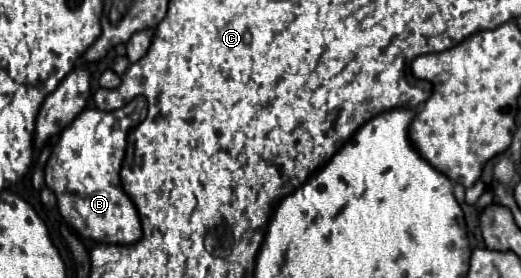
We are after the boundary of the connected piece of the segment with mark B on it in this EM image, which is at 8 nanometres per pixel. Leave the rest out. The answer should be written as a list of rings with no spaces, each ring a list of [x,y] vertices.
[[[136,96],[130,104],[104,112],[88,108],[62,132],[46,164],[46,186],[56,194],[62,218],[82,236],[106,244],[134,244],[142,236],[132,200],[122,190],[120,170],[126,156],[128,134],[146,118],[146,98]]]

